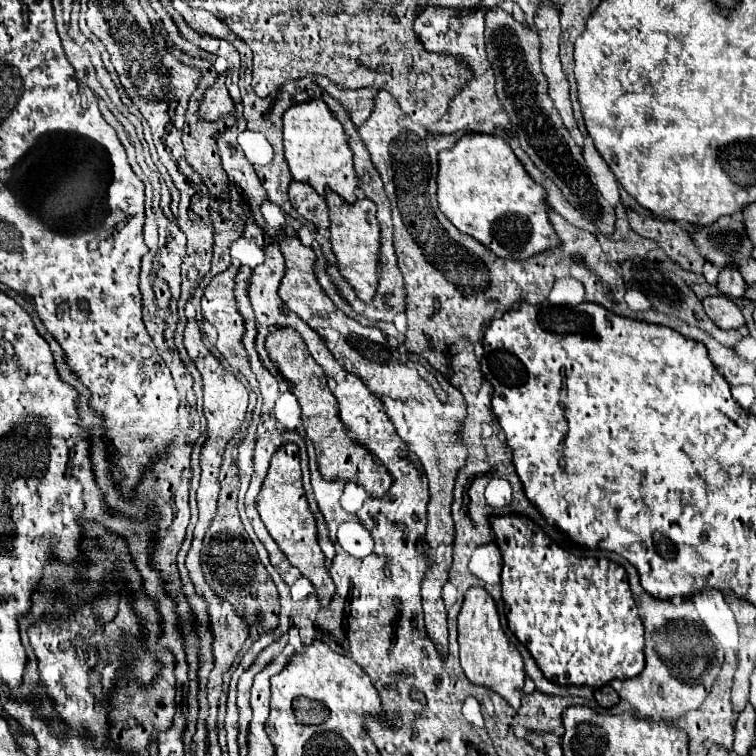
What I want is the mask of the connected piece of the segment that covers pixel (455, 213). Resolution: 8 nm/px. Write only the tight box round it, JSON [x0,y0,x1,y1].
[437,135,561,259]

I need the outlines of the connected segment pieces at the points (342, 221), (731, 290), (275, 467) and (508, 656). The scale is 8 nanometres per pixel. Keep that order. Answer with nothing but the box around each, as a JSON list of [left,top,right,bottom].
[[325,191,381,301],[717,267,747,297],[257,443,335,607],[457,587,525,709]]

